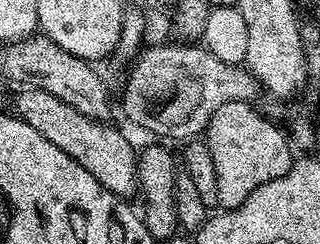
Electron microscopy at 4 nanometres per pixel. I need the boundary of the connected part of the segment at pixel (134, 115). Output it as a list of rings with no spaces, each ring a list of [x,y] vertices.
[[[173,43],[145,47],[131,61],[132,69],[124,84],[125,114],[138,127],[153,132],[153,137],[169,136],[187,142],[207,129],[214,110],[226,106],[226,102],[255,101],[255,96],[262,92],[260,81],[247,67],[222,62],[203,46]]]

